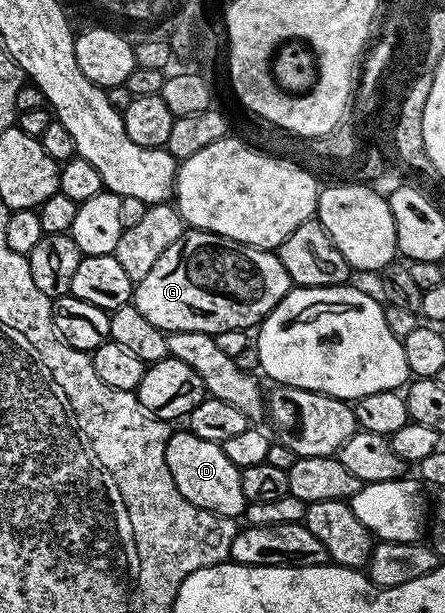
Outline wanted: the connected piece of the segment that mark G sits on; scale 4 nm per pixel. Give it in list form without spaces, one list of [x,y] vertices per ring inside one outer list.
[[[187,230],[134,285],[133,303],[153,326],[168,334],[181,330],[214,334],[234,328],[254,329],[292,287],[274,251],[239,244],[212,232]]]

